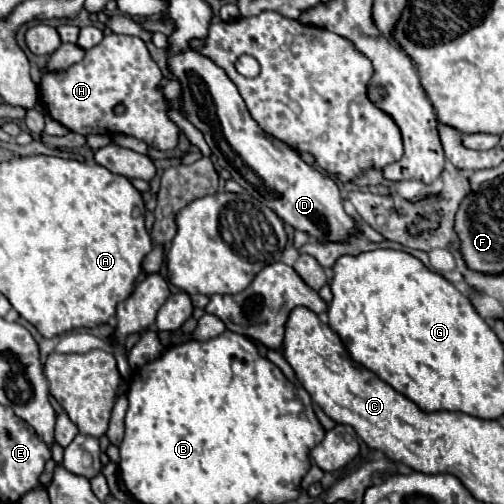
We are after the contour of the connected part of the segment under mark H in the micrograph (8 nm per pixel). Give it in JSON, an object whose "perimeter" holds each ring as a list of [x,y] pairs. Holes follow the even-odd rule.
{"perimeter":[[[107,35],[99,45],[91,47],[81,63],[63,71],[43,73],[39,83],[39,101],[47,113],[65,125],[69,131],[91,133],[123,133],[145,141],[159,151],[175,149],[179,143],[179,127],[169,119],[173,103],[165,99],[159,87],[161,69],[151,59],[145,43],[139,37]],[[123,103],[127,111],[115,115],[113,107]]]}

